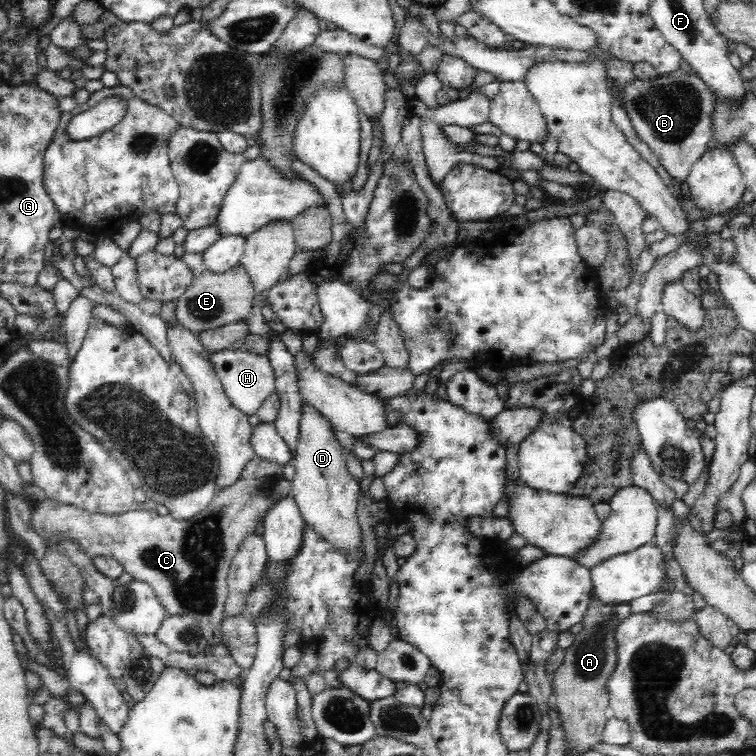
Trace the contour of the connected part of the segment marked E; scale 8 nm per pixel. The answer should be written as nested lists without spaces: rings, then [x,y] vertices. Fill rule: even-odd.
[[[241,265],[224,273],[212,273],[208,270],[195,275],[191,286],[177,299],[174,305],[174,314],[177,322],[194,334],[214,330],[244,321],[253,311],[256,292],[249,280],[248,273]]]

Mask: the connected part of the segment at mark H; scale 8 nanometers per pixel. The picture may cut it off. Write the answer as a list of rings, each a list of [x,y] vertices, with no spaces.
[[[224,349],[212,353],[209,362],[220,377],[226,397],[231,400],[232,406],[248,416],[256,414],[264,400],[275,392],[275,372],[266,355],[249,353],[246,349],[233,351]]]

